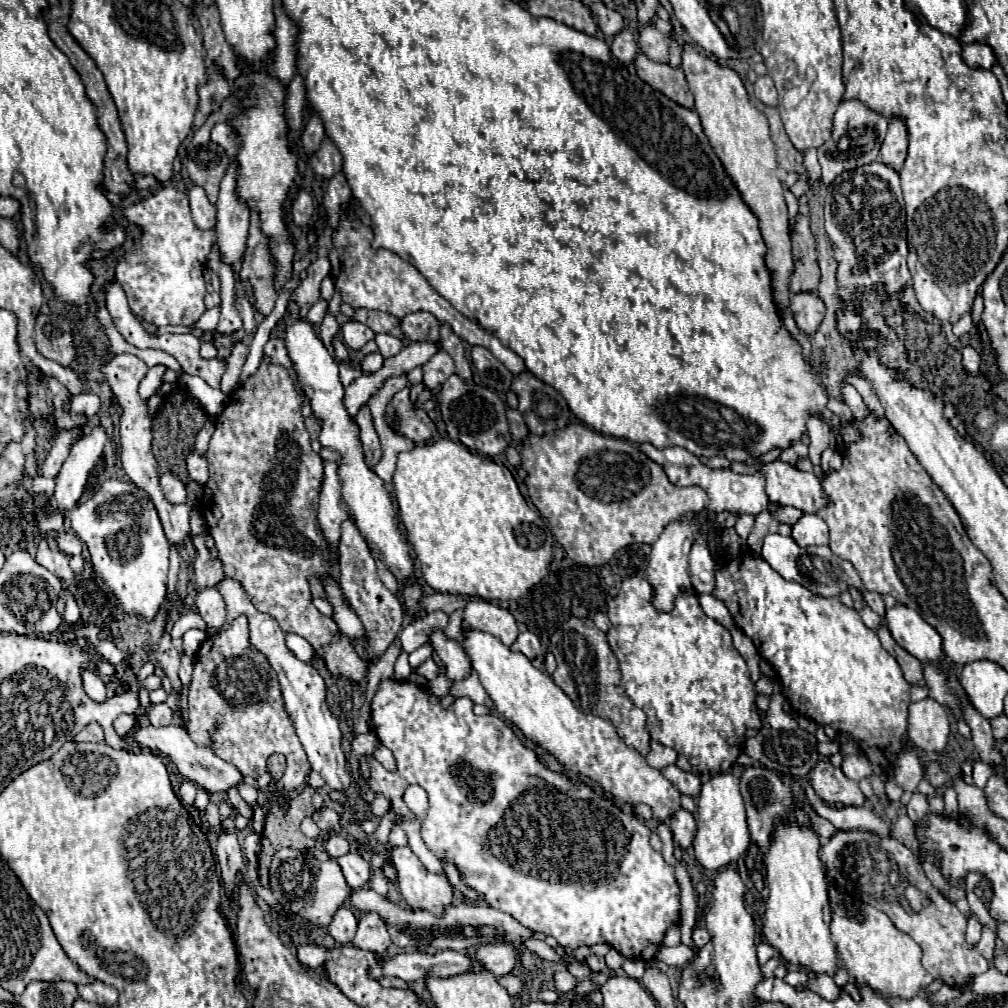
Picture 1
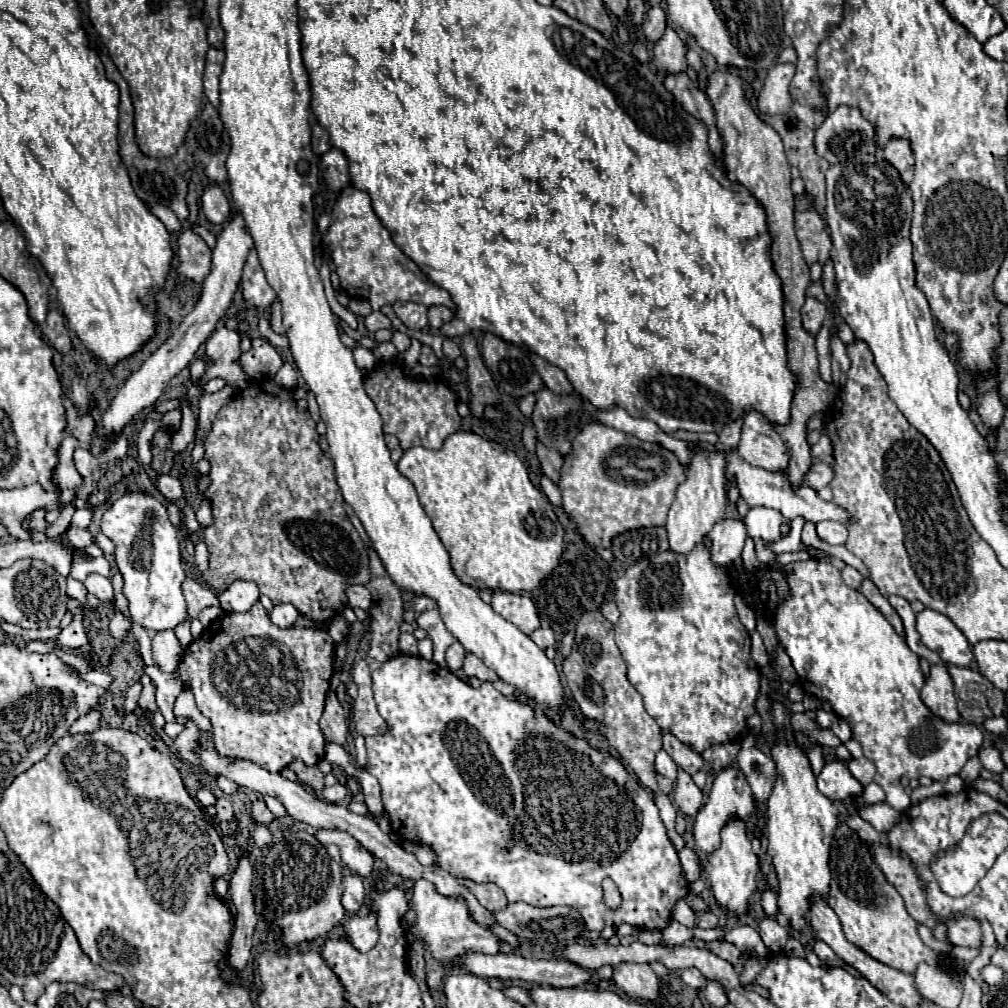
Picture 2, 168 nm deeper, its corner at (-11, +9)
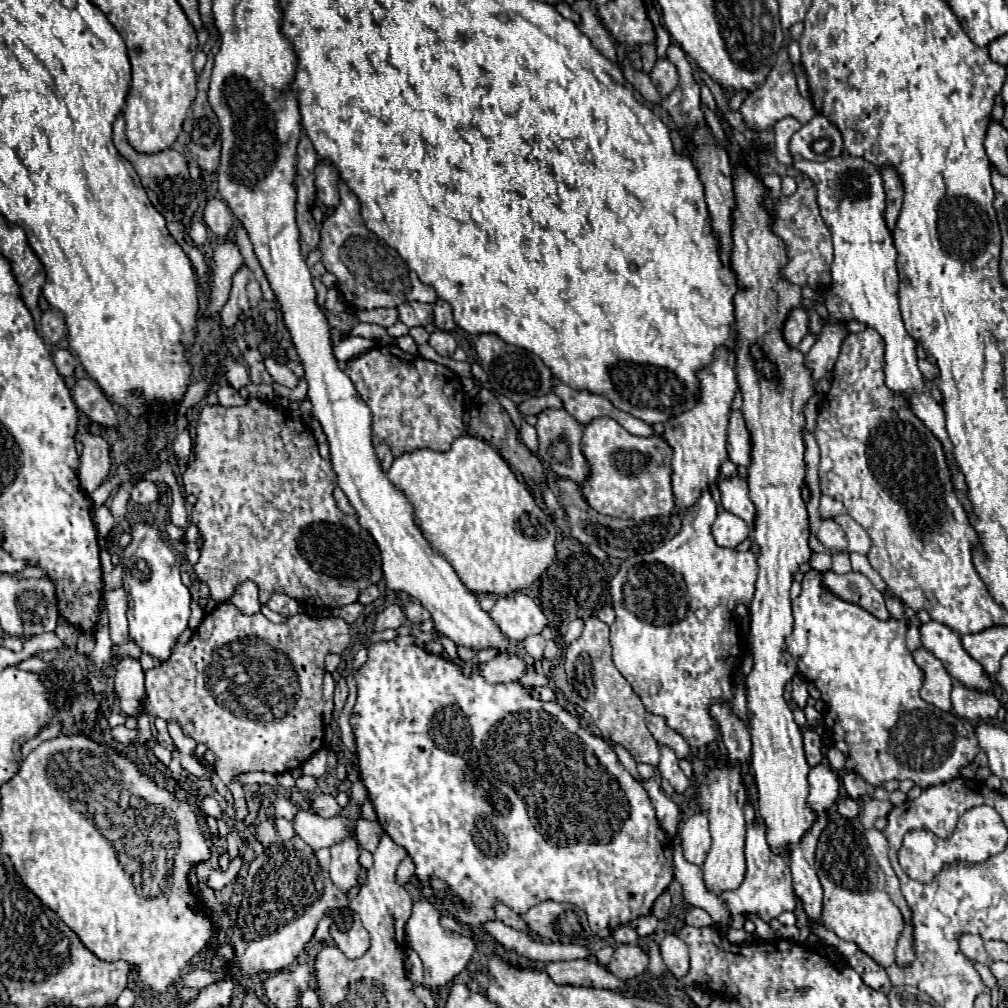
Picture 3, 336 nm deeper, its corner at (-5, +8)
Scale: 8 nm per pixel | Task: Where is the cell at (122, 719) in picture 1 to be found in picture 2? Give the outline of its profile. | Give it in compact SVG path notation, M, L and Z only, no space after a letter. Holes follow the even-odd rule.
M95 710L90 711L87 715L79 717L71 727L69 727L69 733L75 735L75 733L91 733L99 727L99 721L101 721L101 715Z

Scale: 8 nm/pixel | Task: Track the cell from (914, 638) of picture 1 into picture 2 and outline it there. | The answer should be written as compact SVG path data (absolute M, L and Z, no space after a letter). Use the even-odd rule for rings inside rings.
M933 609L917 613L917 631L927 649L939 653L945 663L957 667L969 667L973 661L971 645L967 637L953 625L949 617Z

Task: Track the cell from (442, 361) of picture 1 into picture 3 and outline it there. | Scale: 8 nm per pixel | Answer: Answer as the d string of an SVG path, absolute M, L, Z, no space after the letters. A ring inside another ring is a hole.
M439 330L431 334L429 344L431 344L431 346L435 348L435 352L441 354L441 356L451 356L451 354L455 352L455 348L457 348L453 336L451 336L449 332L439 332Z

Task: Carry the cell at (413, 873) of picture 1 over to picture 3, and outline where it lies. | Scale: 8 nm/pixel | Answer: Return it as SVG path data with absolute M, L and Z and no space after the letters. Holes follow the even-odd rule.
M419 898L413 902L411 918L405 924L405 944L409 948L413 948L419 954L419 958L423 960L425 984L429 988L439 988L439 986L445 986L447 982L451 982L461 970L465 970L467 962L475 954L475 942L467 936L445 930L441 926L439 908L433 902L429 902L427 898Z

